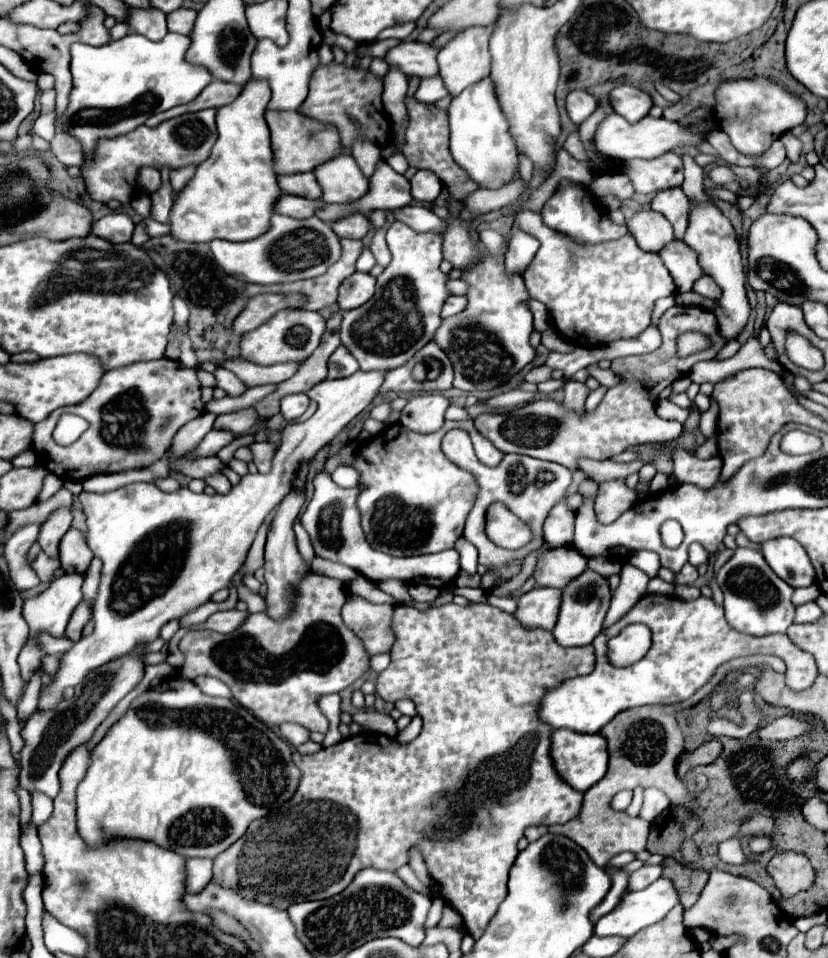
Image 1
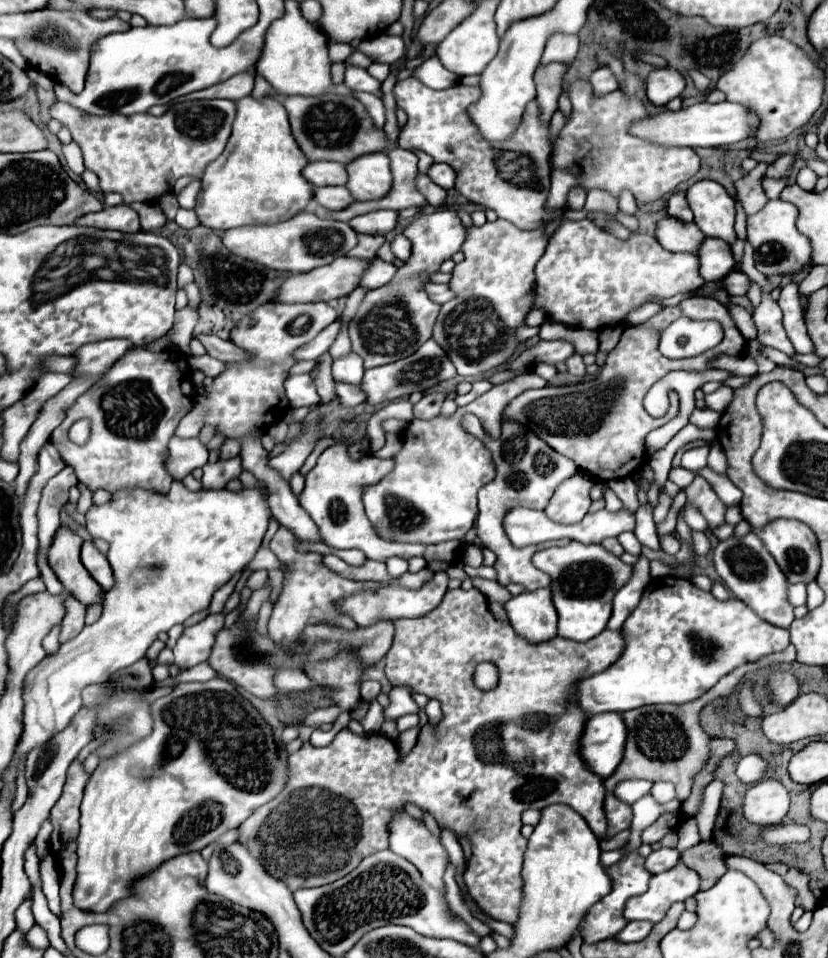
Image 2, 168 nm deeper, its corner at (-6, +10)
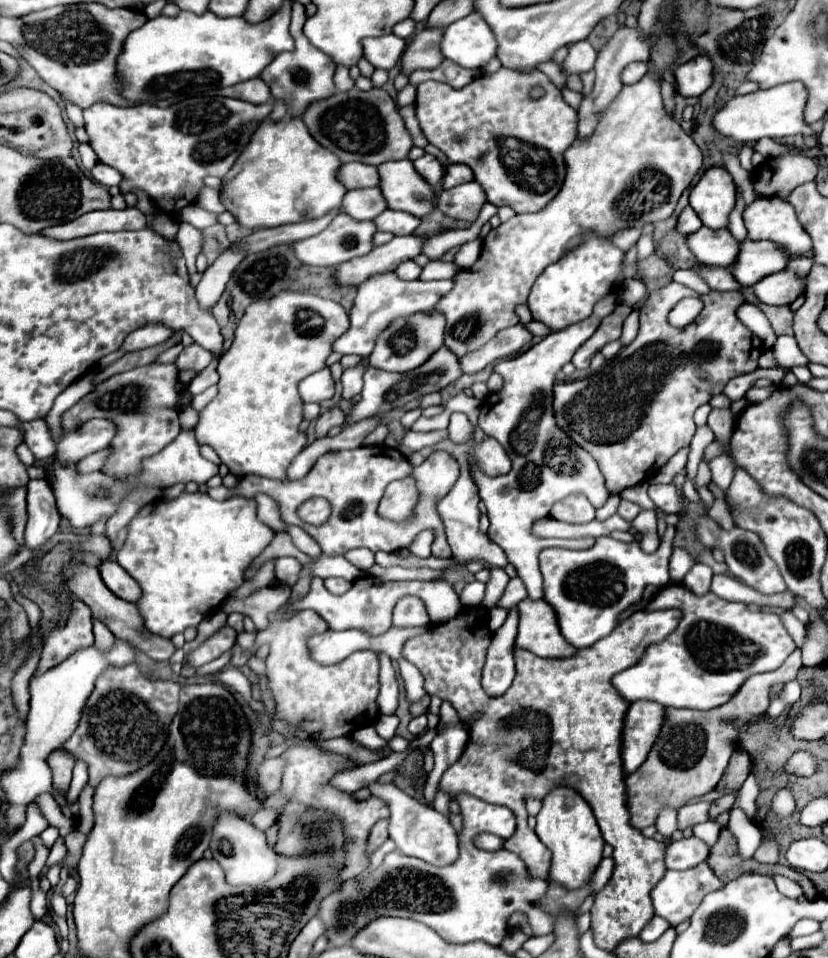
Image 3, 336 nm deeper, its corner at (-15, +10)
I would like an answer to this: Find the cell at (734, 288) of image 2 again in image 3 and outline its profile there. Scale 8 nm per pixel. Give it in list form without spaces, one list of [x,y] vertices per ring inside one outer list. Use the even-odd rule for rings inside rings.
[[[783,270],[771,276],[765,276],[755,284],[755,294],[765,304],[789,306],[807,290],[807,280],[795,270]]]

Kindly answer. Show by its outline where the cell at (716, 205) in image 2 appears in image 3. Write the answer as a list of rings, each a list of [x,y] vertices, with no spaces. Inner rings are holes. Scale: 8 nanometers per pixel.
[[[711,166],[711,168],[707,168],[701,174],[699,182],[689,192],[689,206],[697,212],[697,216],[701,218],[701,222],[707,228],[713,228],[713,230],[725,228],[727,226],[727,216],[729,216],[729,212],[735,206],[735,184],[733,184],[731,174],[723,166]]]

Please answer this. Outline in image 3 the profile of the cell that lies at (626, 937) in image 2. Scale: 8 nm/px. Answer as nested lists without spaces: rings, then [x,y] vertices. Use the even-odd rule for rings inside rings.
[[[653,916],[653,920],[643,928],[643,932],[641,932],[639,938],[641,938],[643,942],[653,942],[653,940],[657,940],[667,928],[669,928],[669,922],[667,922],[665,918]]]

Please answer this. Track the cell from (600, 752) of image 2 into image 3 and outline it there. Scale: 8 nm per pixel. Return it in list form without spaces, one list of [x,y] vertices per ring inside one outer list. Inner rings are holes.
[[[639,700],[631,704],[623,728],[621,756],[625,774],[635,772],[647,760],[647,754],[655,744],[659,730],[663,728],[663,718],[665,718],[665,706],[659,706],[657,702]]]

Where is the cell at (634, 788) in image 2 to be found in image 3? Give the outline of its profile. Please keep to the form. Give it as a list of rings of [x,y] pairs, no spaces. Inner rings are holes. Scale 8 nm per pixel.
[[[663,808],[657,820],[657,828],[659,832],[666,838],[664,843],[668,844],[671,839],[671,834],[677,830],[677,812],[671,808]]]

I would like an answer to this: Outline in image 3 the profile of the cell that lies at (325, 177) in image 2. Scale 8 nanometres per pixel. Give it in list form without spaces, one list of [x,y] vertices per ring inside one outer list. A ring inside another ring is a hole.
[[[349,162],[341,166],[339,170],[339,180],[349,188],[371,188],[379,186],[379,174],[375,166],[367,166],[361,162]]]

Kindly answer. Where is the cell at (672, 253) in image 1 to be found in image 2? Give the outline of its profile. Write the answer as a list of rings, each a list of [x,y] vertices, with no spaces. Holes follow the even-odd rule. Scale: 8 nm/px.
[[[704,238],[702,246],[698,248],[700,260],[700,276],[710,282],[718,282],[724,274],[734,268],[734,256],[730,246],[720,238]]]

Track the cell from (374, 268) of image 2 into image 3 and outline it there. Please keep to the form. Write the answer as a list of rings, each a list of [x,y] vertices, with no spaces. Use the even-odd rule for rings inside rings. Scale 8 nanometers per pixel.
[[[409,260],[409,262],[399,264],[395,272],[397,272],[397,274],[399,274],[399,278],[403,278],[403,280],[417,280],[417,278],[419,278],[419,274],[421,274],[421,266]]]

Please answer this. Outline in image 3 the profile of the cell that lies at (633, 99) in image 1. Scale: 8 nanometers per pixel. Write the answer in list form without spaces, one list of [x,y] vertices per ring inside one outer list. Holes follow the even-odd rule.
[[[697,56],[675,70],[677,92],[685,98],[701,96],[713,84],[713,66],[711,58]]]

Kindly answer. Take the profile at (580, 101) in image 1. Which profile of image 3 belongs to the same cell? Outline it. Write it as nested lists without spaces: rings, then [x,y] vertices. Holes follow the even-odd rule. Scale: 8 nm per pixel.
[[[633,62],[633,64],[629,64],[629,66],[623,70],[621,80],[623,80],[625,84],[635,84],[635,82],[639,82],[645,74],[647,74],[647,64],[645,64],[645,62]]]

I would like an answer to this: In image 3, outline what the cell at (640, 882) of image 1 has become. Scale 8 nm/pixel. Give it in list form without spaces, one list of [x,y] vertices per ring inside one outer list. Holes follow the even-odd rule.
[[[691,836],[691,838],[683,838],[683,840],[673,840],[667,848],[667,856],[665,856],[665,864],[669,870],[687,870],[693,868],[701,862],[705,862],[709,858],[709,846]]]

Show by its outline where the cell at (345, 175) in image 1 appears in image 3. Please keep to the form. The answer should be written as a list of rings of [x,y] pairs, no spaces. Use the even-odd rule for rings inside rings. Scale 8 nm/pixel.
[[[409,158],[381,164],[379,176],[383,196],[391,210],[401,210],[423,218],[437,206],[437,196],[431,184],[419,178],[419,172]]]

